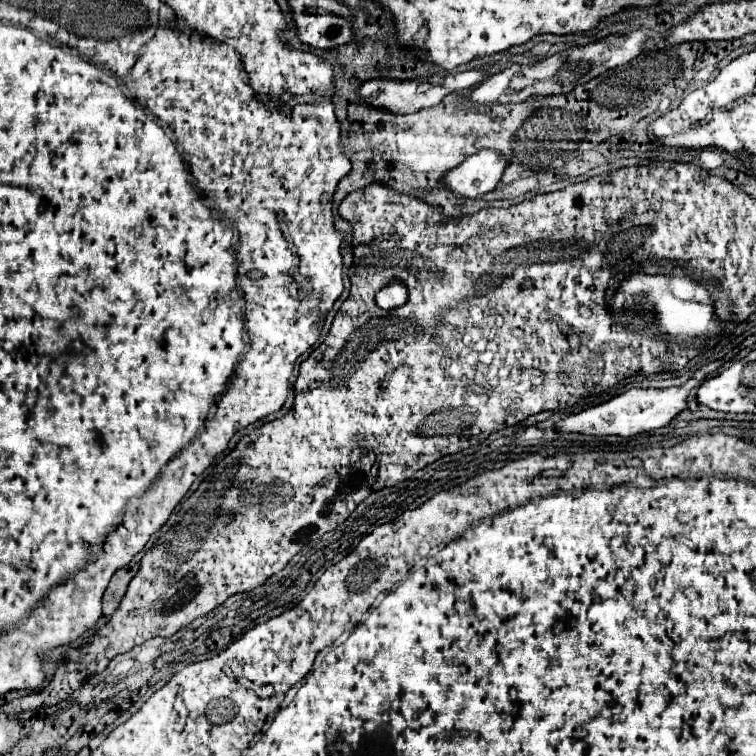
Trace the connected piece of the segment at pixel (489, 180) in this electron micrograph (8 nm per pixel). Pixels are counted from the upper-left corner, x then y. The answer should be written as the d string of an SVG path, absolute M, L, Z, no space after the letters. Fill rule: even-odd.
M482 150L468 156L460 166L442 178L444 186L458 198L480 198L496 188L506 168L506 158L496 150Z

